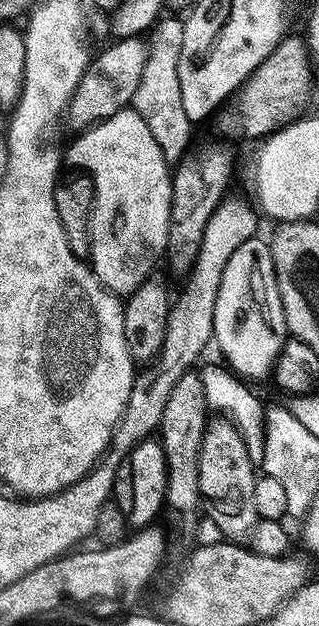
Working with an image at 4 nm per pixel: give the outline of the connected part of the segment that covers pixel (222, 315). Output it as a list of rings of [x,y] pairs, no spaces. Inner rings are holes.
[[[260,241],[242,244],[242,248],[237,248],[234,256],[226,260],[226,272],[222,272],[222,284],[214,304],[214,346],[224,353],[223,361],[237,375],[248,380],[273,373],[276,358],[289,337],[276,283],[272,248],[267,241]]]

